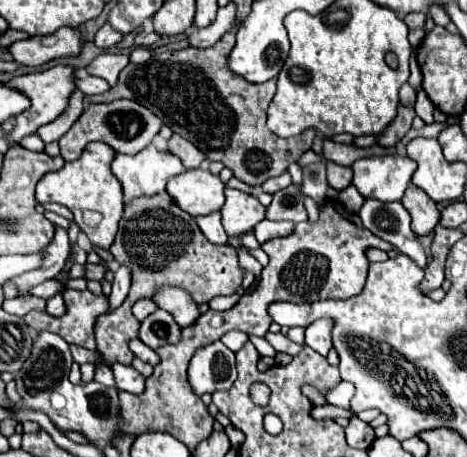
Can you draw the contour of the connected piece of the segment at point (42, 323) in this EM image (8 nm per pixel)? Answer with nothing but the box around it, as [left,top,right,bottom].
[25,290,109,350]

